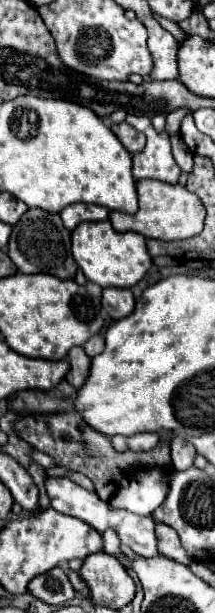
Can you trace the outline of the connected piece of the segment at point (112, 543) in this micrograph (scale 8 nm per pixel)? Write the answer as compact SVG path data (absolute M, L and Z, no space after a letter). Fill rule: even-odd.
M107 529L103 533L103 543L105 543L105 553L111 553L111 555L115 555L119 559L125 557L123 551L119 549L119 537L117 537L117 533L113 533L113 529Z

